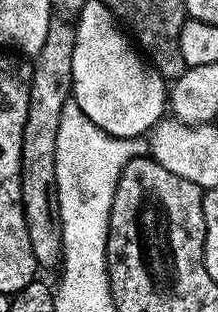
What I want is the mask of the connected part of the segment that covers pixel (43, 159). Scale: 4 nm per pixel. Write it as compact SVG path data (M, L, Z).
M51 19L48 38L33 57L30 74L28 118L24 118L24 134L20 142L20 194L24 222L28 226L28 242L32 242L32 254L39 269L57 269L62 258L60 206L56 186L56 134L65 104L71 99L72 46L74 24L69 19Z

